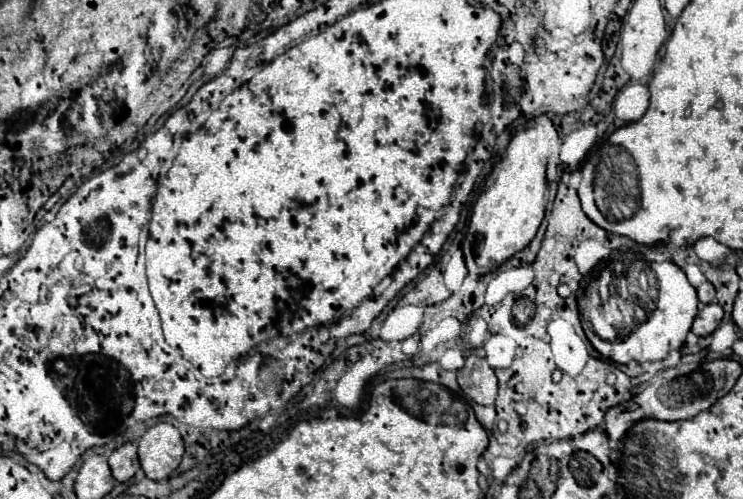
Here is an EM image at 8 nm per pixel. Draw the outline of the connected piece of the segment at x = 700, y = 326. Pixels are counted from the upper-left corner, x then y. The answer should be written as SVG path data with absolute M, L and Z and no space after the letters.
M710 301L710 303L704 303L700 305L698 309L698 315L692 323L692 331L696 335L708 335L716 329L718 321L722 317L722 305L718 301Z

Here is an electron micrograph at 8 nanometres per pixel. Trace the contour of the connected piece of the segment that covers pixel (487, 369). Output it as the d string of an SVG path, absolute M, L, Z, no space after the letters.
M468 355L464 367L456 371L458 385L478 405L492 405L498 395L498 381L494 369L480 355Z

